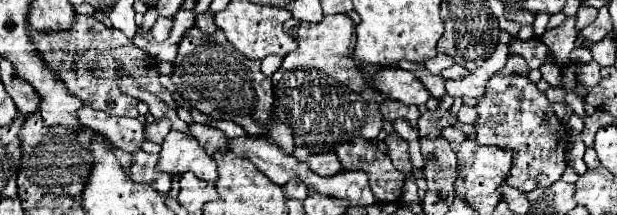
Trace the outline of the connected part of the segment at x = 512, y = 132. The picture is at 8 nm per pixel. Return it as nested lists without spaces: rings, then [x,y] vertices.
[[[511,54],[505,66],[498,72],[505,77],[495,75],[493,79],[489,79],[485,95],[479,97],[479,121],[475,125],[477,143],[497,145],[501,149],[519,153],[513,159],[513,171],[509,171],[505,183],[521,191],[533,191],[535,187],[551,187],[555,181],[561,179],[567,167],[567,129],[553,113],[545,93],[541,93],[537,85],[529,81],[529,72],[530,68],[525,60],[520,55]]]

